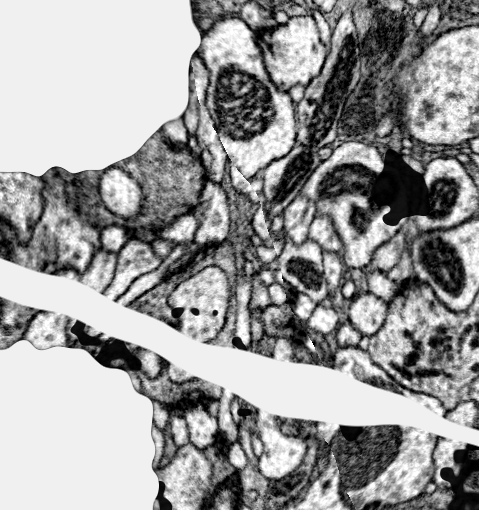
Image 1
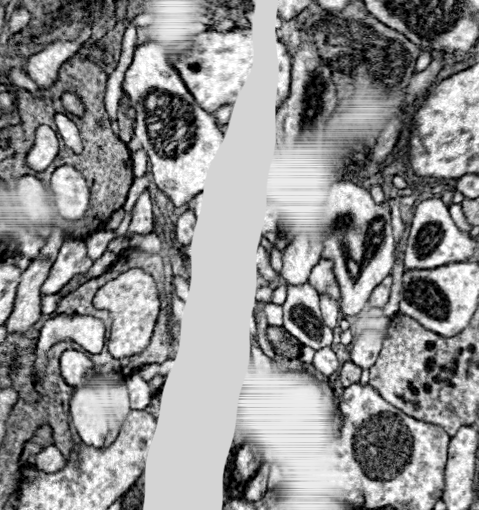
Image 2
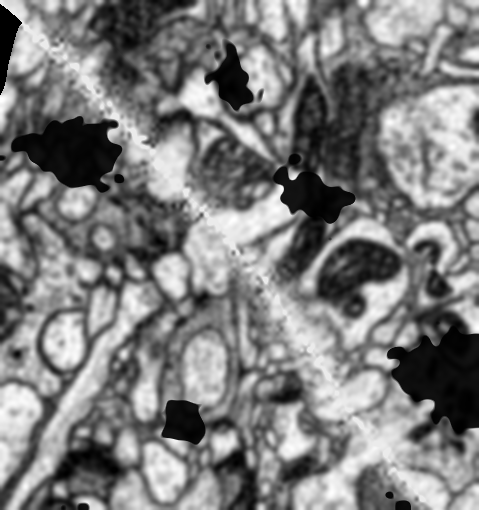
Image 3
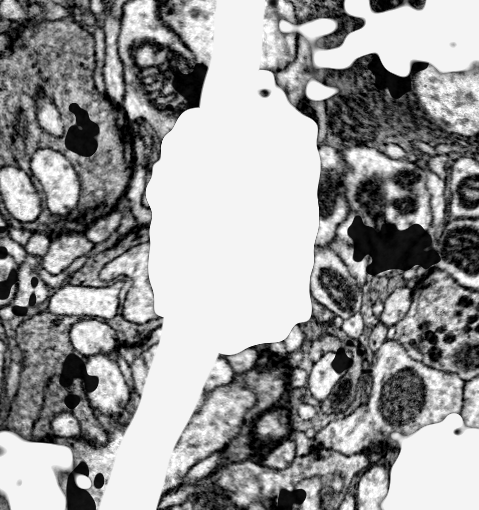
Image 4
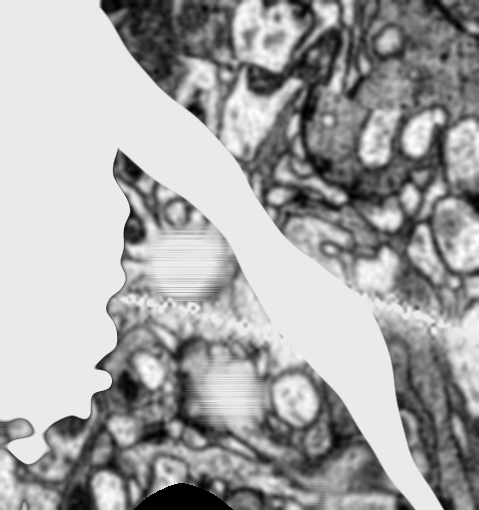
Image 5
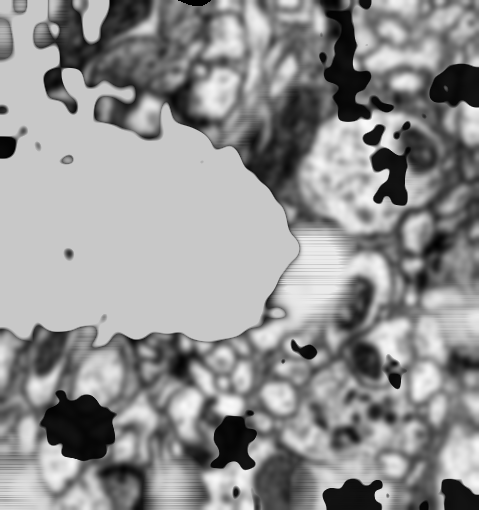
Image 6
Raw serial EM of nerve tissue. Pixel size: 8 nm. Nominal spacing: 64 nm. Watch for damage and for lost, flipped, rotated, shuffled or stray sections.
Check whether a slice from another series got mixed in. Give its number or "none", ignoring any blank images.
none

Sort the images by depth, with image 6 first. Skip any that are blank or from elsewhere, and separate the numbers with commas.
6, 3, 1, 2, 4, 5

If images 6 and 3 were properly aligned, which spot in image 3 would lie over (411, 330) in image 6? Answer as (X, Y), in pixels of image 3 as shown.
(476, 285)

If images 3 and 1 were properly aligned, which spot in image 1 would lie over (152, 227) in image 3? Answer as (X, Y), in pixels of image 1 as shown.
(169, 187)

